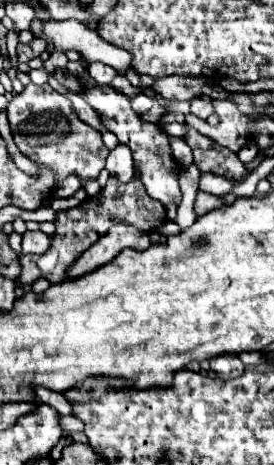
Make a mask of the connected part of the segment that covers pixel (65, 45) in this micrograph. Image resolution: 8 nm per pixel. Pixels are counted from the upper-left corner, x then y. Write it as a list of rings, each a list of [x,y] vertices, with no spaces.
[[[34,19],[34,21],[30,23],[30,31],[32,31],[34,37],[40,37],[40,39],[50,41],[50,43],[54,45],[54,53],[52,53],[50,59],[44,63],[44,69],[31,69],[28,73],[30,79],[32,79],[34,83],[38,83],[38,85],[46,83],[46,73],[48,73],[48,71],[54,71],[54,69],[58,69],[58,67],[64,69],[64,67],[68,65],[66,51],[70,51],[70,49],[82,53],[82,57],[86,59],[88,65],[94,63],[94,61],[102,61],[102,63],[114,67],[114,69],[118,71],[118,75],[122,75],[122,77],[126,77],[126,71],[130,69],[132,55],[128,53],[126,49],[116,47],[116,45],[110,45],[108,41],[104,41],[104,39],[96,33],[96,29],[84,27],[80,21],[74,21],[74,19],[68,19],[68,21],[54,21],[54,19],[50,19],[50,21],[40,21],[40,19]]]

